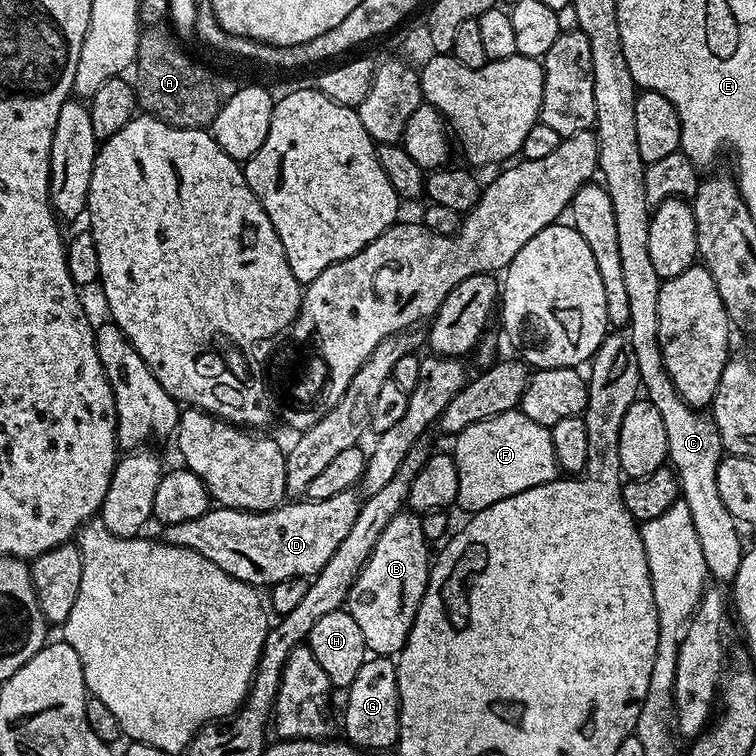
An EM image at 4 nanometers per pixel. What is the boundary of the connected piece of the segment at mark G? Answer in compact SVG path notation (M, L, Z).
M387 656L365 659L358 678L347 688L348 705L344 708L344 732L347 743L358 748L395 749L400 736L400 695L396 677L396 660Z

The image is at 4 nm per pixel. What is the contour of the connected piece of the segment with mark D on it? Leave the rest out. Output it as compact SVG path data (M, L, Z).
M349 490L342 494L334 494L334 498L322 498L310 500L307 498L297 499L295 502L285 502L279 508L266 510L265 512L243 512L237 508L209 507L198 518L190 518L190 522L174 522L163 525L163 543L182 546L186 550L194 550L202 554L214 566L226 570L230 578L238 578L242 582L253 586L271 586L278 582L286 582L290 578L315 577L317 572L330 562L330 554L342 546L342 538L354 526L354 522L360 513L362 496L359 491Z

